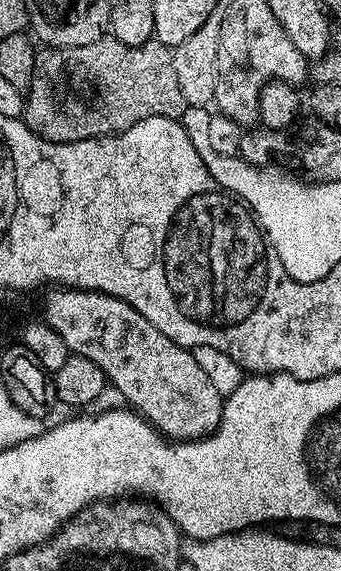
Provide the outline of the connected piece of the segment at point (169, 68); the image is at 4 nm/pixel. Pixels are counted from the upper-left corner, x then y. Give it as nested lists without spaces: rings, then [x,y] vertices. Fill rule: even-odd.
[[[104,36],[87,46],[42,48],[34,55],[32,80],[22,118],[36,136],[46,142],[75,142],[100,138],[132,128],[148,116],[181,119],[187,104],[176,80],[173,49],[157,40],[129,46],[113,36]],[[90,54],[98,54],[98,106],[89,110],[70,87],[70,70],[82,66]]]

